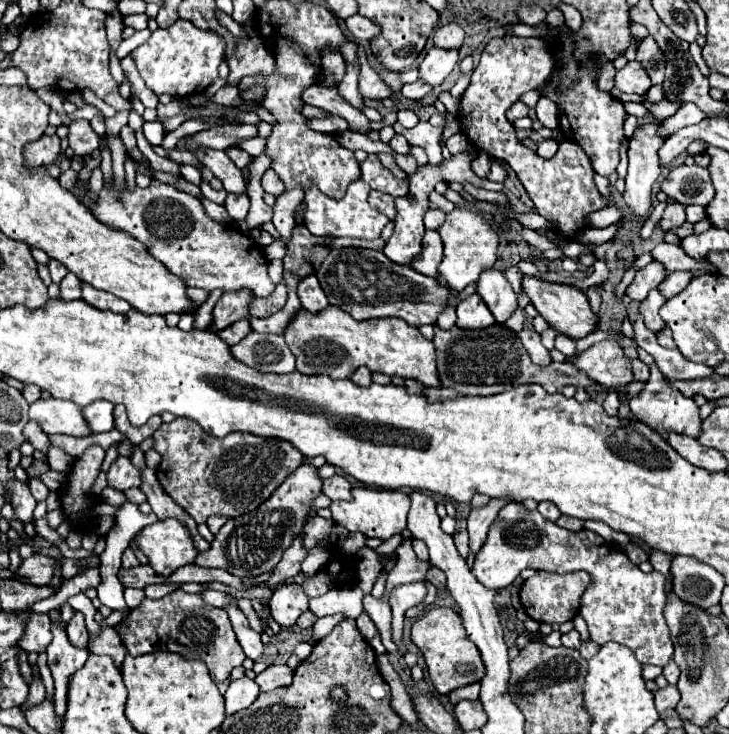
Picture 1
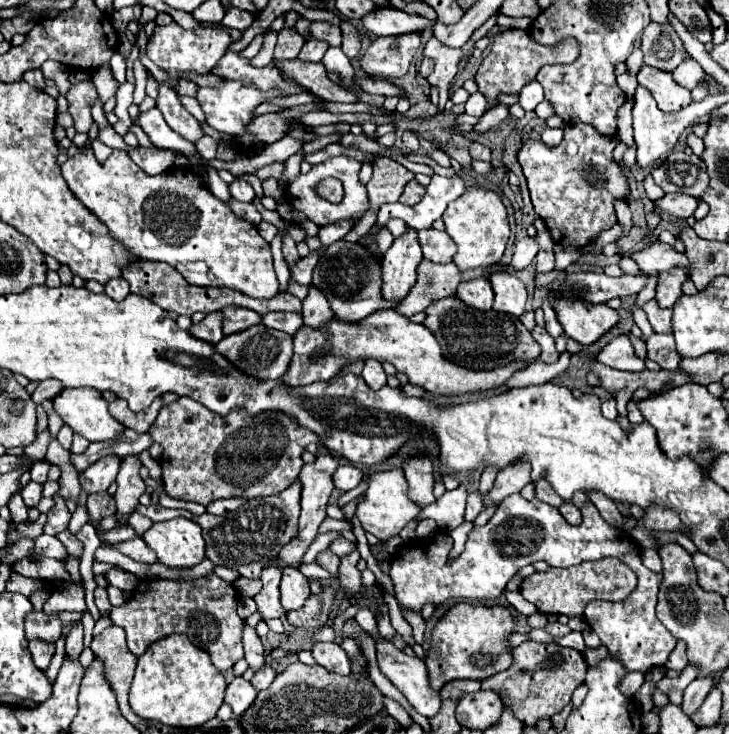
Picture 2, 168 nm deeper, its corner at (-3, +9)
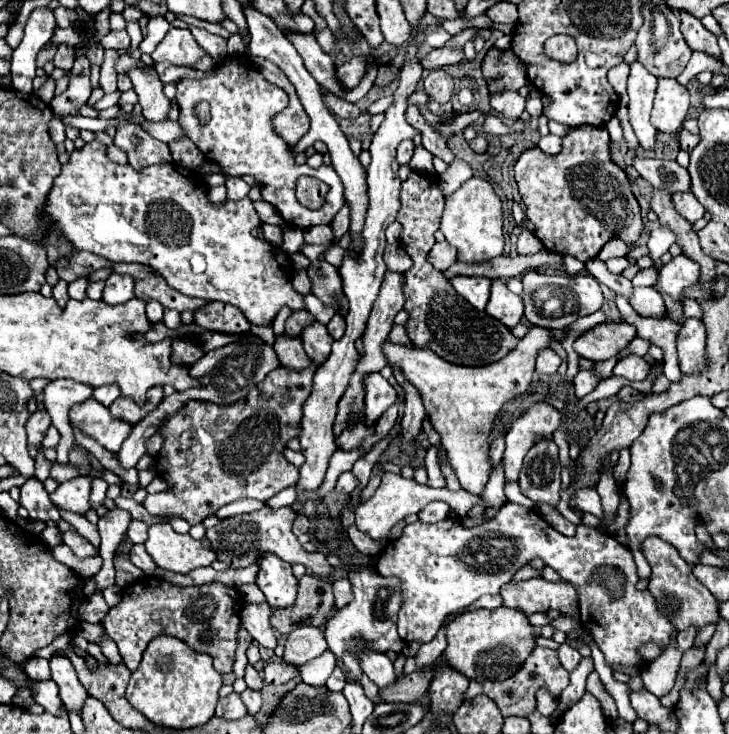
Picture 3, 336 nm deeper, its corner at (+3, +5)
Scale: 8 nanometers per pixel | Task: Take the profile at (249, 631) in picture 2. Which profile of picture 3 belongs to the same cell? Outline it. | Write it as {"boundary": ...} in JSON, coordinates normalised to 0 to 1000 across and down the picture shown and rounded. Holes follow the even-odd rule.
{"boundary":[[[339,907],[339,913],[336,913],[336,929],[347,940],[358,940],[361,937],[361,924],[358,924],[358,918],[347,907]]]}

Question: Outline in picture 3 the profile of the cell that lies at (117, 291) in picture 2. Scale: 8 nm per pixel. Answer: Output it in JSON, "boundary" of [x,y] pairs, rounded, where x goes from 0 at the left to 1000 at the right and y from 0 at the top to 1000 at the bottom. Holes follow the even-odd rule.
{"boundary":[[[152,373],[144,381],[144,395],[141,395],[141,409],[147,414],[171,414],[174,409],[185,406],[182,401],[182,379],[174,373]]]}

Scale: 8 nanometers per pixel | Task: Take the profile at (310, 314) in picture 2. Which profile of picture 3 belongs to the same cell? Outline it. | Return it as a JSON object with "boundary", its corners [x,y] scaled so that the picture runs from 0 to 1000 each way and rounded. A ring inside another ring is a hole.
{"boundary":[[[432,439],[424,447],[418,447],[418,452],[413,455],[413,466],[416,466],[416,474],[418,474],[421,485],[435,499],[440,499],[449,490],[451,480],[454,480],[457,460],[451,458],[451,452],[446,452],[446,444],[443,441]]]}

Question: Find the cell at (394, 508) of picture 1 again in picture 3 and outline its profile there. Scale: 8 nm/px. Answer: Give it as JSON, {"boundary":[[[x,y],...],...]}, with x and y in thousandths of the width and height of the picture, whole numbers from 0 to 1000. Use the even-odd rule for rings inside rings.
{"boundary":[[[528,643],[528,646],[525,646],[525,654],[523,654],[523,659],[520,659],[520,665],[514,668],[514,673],[512,673],[503,684],[495,684],[495,687],[490,689],[490,695],[487,695],[487,714],[490,714],[490,719],[492,719],[495,725],[506,728],[512,736],[531,736],[534,722],[536,722],[547,708],[553,708],[558,700],[567,700],[567,698],[572,700],[575,695],[580,695],[580,692],[583,692],[588,684],[594,684],[594,681],[608,681],[608,684],[613,684],[613,687],[624,695],[624,700],[632,703],[632,706],[638,706],[649,689],[654,689],[654,687],[657,687],[657,689],[665,689],[657,676],[649,676],[649,673],[643,673],[643,670],[638,670],[638,668],[630,668],[630,670],[619,670],[619,668],[613,668],[613,665],[599,665],[599,668],[597,668],[597,665],[591,665],[591,662],[578,662],[578,659],[572,659],[569,654],[558,654],[558,651],[547,649],[547,646]]]}

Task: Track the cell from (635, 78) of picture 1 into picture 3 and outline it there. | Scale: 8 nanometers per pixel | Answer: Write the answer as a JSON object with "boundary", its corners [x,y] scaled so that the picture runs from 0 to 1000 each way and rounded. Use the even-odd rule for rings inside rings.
{"boundary":[[[904,109],[898,142],[893,150],[893,169],[901,180],[929,185],[945,150],[945,125],[926,109]]]}

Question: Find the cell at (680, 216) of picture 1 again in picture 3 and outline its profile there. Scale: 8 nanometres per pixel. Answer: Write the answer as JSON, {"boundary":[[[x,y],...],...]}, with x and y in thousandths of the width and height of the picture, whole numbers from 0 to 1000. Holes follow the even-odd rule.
{"boundary":[[[948,259],[923,264],[923,278],[929,281],[929,286],[931,286],[945,302],[956,302],[956,300],[964,297],[964,292],[967,292],[967,283],[962,281],[962,275],[953,270],[953,264],[951,264]]]}

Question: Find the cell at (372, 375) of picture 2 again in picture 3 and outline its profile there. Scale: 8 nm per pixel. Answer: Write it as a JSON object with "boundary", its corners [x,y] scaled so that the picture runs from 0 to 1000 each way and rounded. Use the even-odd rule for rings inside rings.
{"boundary":[[[506,510],[501,515],[501,580],[512,583],[525,561],[545,548],[542,529],[520,510]]]}

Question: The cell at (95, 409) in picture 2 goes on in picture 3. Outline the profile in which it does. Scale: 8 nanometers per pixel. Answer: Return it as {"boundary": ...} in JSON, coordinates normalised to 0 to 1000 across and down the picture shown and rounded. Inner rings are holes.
{"boundary":[[[122,542],[111,550],[103,550],[95,561],[97,575],[122,591],[128,599],[133,599],[144,613],[163,616],[169,599],[177,594],[180,583],[174,575],[160,572],[150,564],[150,556],[133,548],[130,542]]]}

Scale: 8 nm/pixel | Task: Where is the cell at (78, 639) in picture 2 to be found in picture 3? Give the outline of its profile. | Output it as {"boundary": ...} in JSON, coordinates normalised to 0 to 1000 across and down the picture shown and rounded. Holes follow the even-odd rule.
{"boundary":[[[73,894],[67,902],[70,902],[73,926],[84,940],[86,959],[92,962],[95,970],[111,973],[111,965],[117,962],[117,954],[122,951],[122,946],[117,935],[108,929],[100,905],[95,905],[95,899],[86,894]]]}

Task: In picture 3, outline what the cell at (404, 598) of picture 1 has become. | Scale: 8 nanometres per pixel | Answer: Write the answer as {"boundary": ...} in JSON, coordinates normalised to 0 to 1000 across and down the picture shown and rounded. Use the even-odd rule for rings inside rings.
{"boundary":[[[695,684],[687,689],[687,695],[674,706],[671,711],[663,711],[649,719],[638,719],[630,706],[610,706],[597,714],[583,711],[567,711],[558,714],[553,722],[553,730],[542,738],[534,738],[528,749],[514,763],[514,774],[523,785],[545,785],[553,790],[553,826],[547,831],[547,866],[553,875],[591,875],[610,847],[613,839],[641,828],[663,809],[684,809],[687,798],[701,793],[706,779],[728,766],[734,757],[745,760],[750,771],[756,771],[761,779],[770,782],[772,790],[786,796],[794,807],[794,845],[805,861],[813,864],[822,886],[830,891],[830,899],[835,907],[855,905],[855,907],[879,907],[879,894],[874,894],[874,883],[885,875],[907,875],[909,880],[918,877],[918,866],[923,861],[923,850],[904,834],[898,815],[890,809],[890,804],[877,807],[871,796],[877,793],[874,774],[868,766],[868,755],[860,744],[849,741],[838,728],[824,725],[822,719],[805,719],[800,714],[791,717],[791,728],[786,733],[778,733],[759,722],[731,692],[720,692],[712,687]],[[824,771],[841,771],[857,785],[857,801],[852,815],[838,815],[833,801],[819,790],[819,774]]]}

